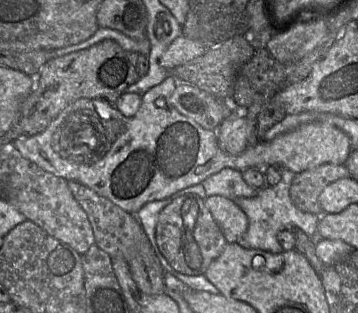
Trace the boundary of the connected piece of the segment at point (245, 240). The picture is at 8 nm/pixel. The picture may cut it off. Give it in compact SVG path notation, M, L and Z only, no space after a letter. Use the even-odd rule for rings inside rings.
M279 168L279 170L281 180L277 185L258 190L254 197L232 200L245 213L249 221L247 231L237 241L244 248L260 249L274 254L282 253L285 250L278 242L277 235L281 231L293 229L302 230L314 244L318 243L317 215L301 211L290 199L290 187L296 174L287 168Z

